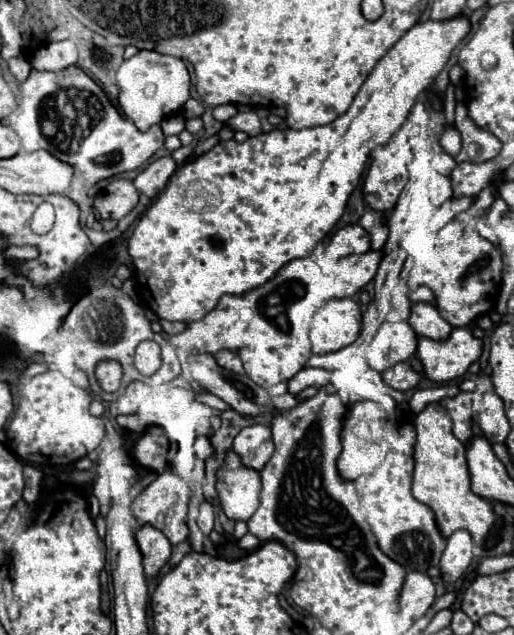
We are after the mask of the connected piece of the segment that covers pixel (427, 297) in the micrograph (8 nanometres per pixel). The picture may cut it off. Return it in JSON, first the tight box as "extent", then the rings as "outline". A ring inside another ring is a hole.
{"extent":[409,286,435,304],"outline":[[[421,286],[421,288],[413,290],[413,292],[409,294],[409,298],[411,298],[411,302],[413,302],[413,304],[417,304],[417,302],[435,304],[435,296],[433,296],[433,292],[431,292],[427,286]]]}

